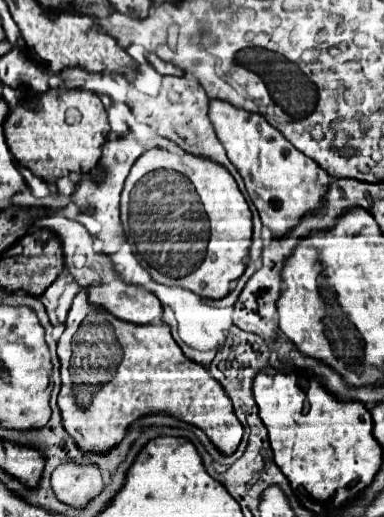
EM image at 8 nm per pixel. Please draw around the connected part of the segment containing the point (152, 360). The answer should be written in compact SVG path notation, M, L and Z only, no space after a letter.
M85 289L77 293L73 299L73 307L69 311L65 331L59 339L57 355L61 361L61 391L59 391L59 409L65 431L73 437L75 445L87 453L109 453L113 447L117 447L127 429L133 421L145 415L153 413L165 413L179 421L185 421L189 425L195 425L205 431L205 435L211 439L211 443L223 453L233 455L241 443L243 437L243 425L233 413L233 405L229 403L227 393L223 387L209 377L209 371L189 361L175 339L171 337L169 327L163 325L133 325L115 319L113 315L107 315L107 323L113 327L125 355L121 365L115 369L115 377L111 383L103 385L97 395L91 395L91 403L87 409L79 409L75 403L73 383L69 377L69 353L71 353L71 341L73 333L77 331L77 325L87 319L87 315L93 313L93 305L85 297Z

